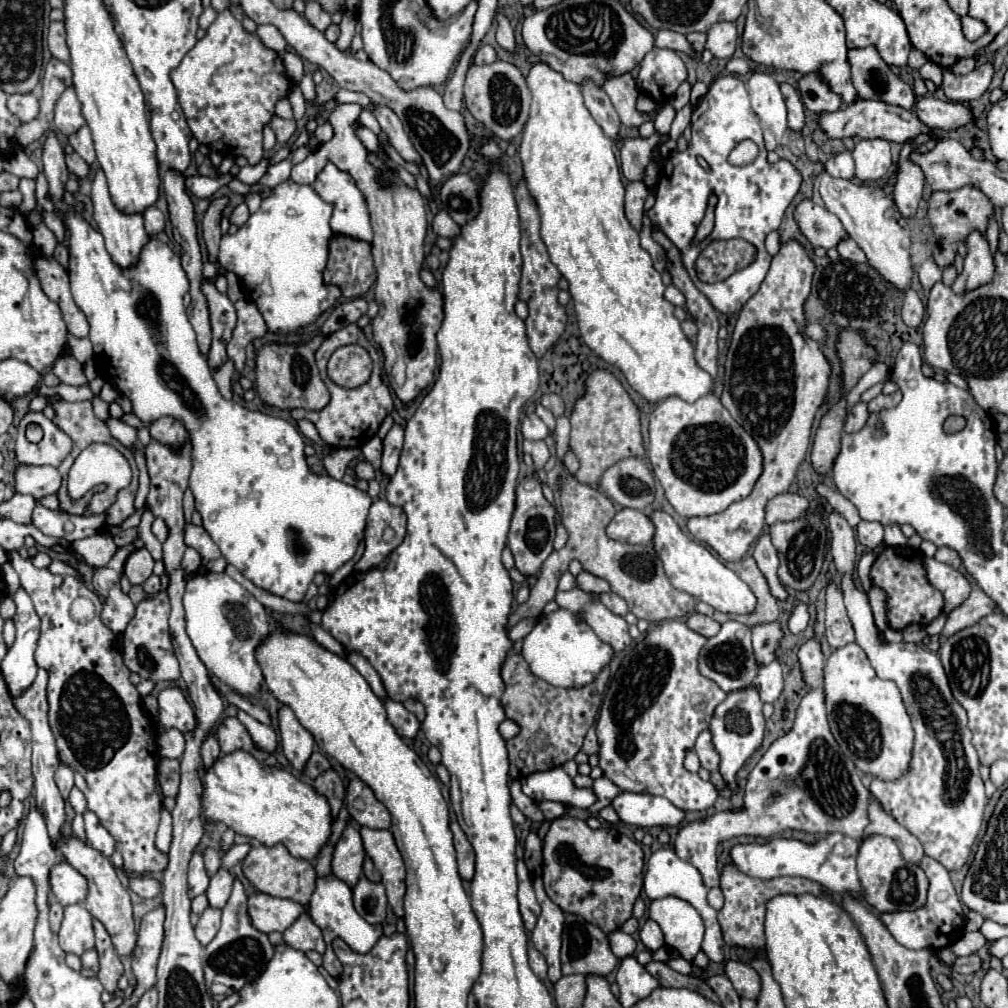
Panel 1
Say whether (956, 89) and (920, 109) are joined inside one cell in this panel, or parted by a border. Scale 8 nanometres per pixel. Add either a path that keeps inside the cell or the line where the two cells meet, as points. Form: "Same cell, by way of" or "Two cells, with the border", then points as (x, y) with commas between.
Two cells, with the border (948, 100), (953, 101), (954, 103), (968, 104)

